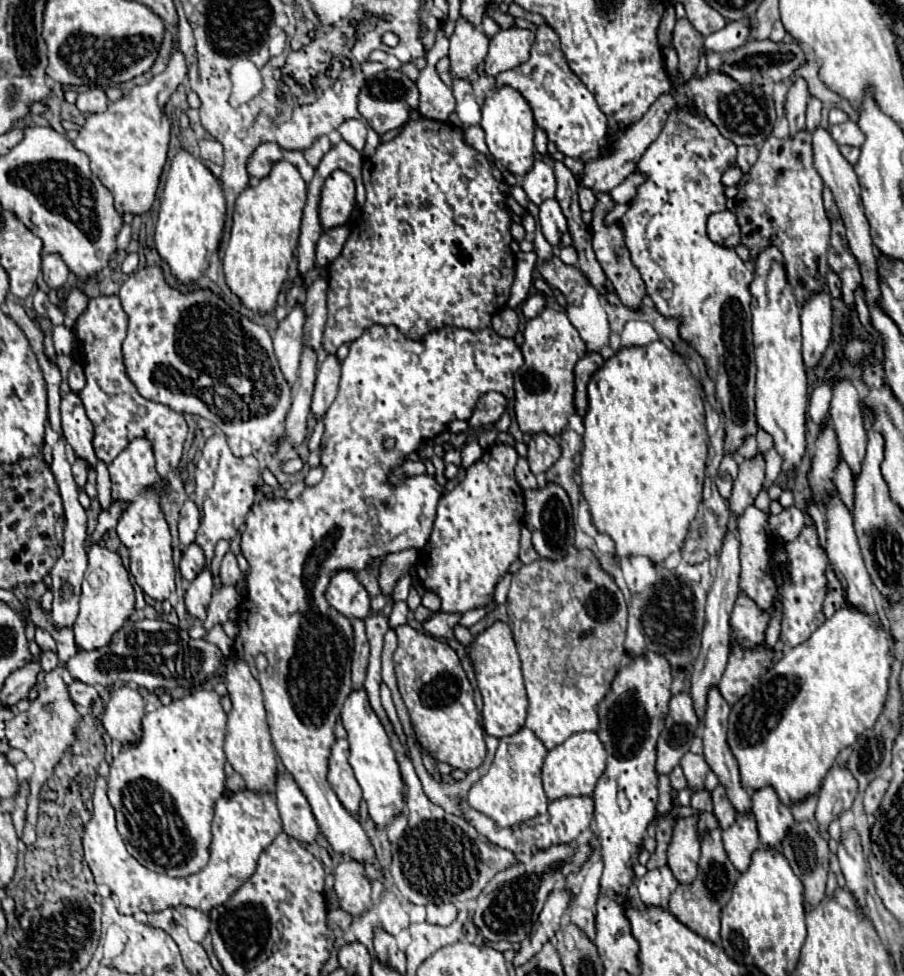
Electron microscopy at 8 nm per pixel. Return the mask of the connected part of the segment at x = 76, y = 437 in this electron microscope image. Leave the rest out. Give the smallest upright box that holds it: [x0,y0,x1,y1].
[60,391,96,473]

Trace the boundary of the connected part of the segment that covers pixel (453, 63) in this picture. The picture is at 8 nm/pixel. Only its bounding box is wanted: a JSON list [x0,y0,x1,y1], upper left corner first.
[450,19,488,79]

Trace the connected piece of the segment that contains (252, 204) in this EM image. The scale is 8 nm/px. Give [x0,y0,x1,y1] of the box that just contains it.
[222,161,306,315]

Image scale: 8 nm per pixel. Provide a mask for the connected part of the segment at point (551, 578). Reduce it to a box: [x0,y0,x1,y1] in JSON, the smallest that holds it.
[508,549,626,749]

